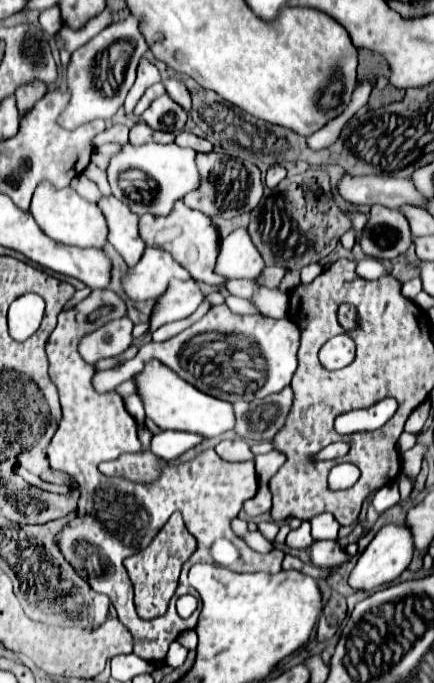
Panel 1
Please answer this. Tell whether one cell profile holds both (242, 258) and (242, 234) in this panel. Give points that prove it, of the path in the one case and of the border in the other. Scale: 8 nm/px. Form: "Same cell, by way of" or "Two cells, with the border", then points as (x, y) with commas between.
Same cell, by way of (243, 246)

